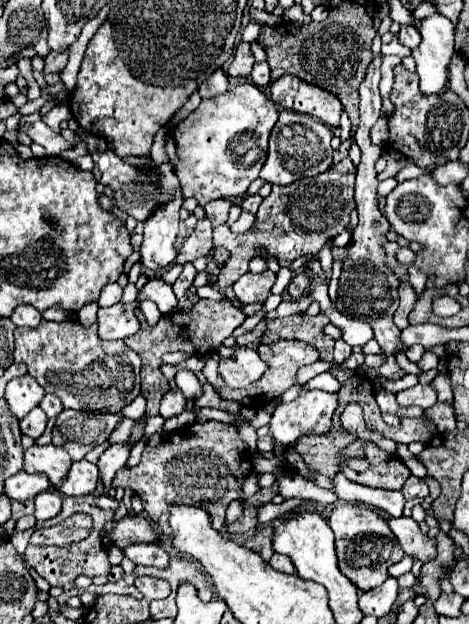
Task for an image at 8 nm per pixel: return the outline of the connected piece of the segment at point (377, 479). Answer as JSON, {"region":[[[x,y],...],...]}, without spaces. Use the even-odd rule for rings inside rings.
{"region":[[[363,444],[363,458],[369,460],[369,470],[349,476],[353,482],[359,482],[369,488],[401,490],[405,480],[411,476],[409,468],[397,458],[381,452],[377,446]]]}

